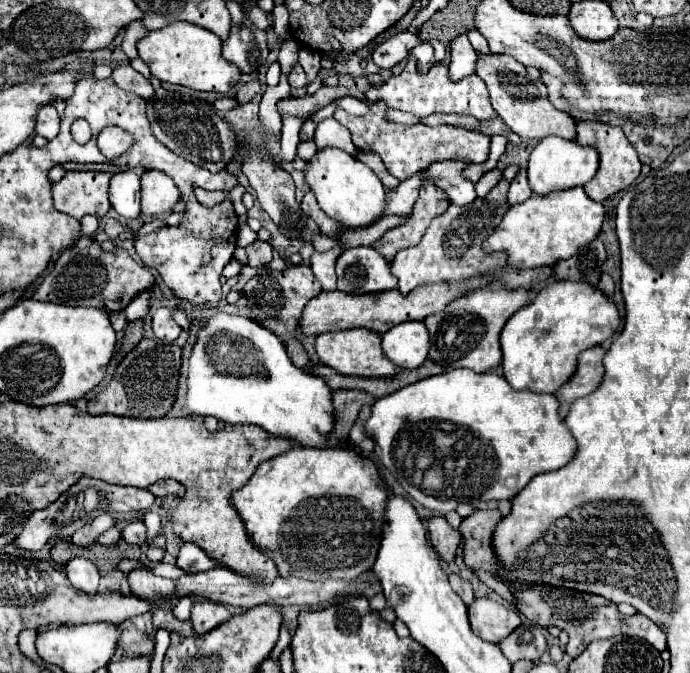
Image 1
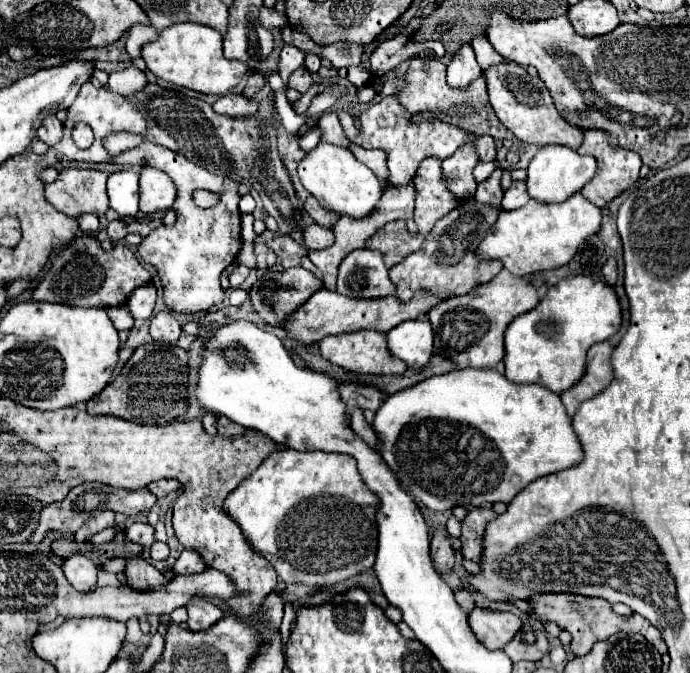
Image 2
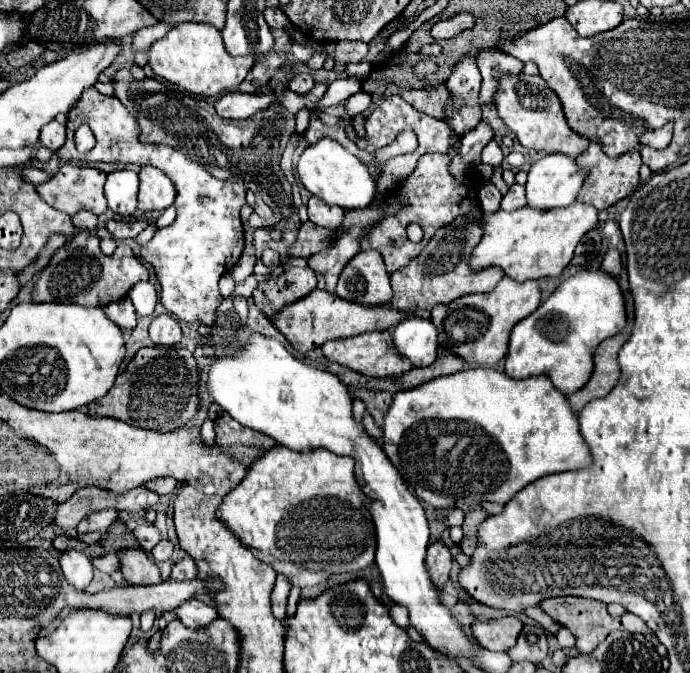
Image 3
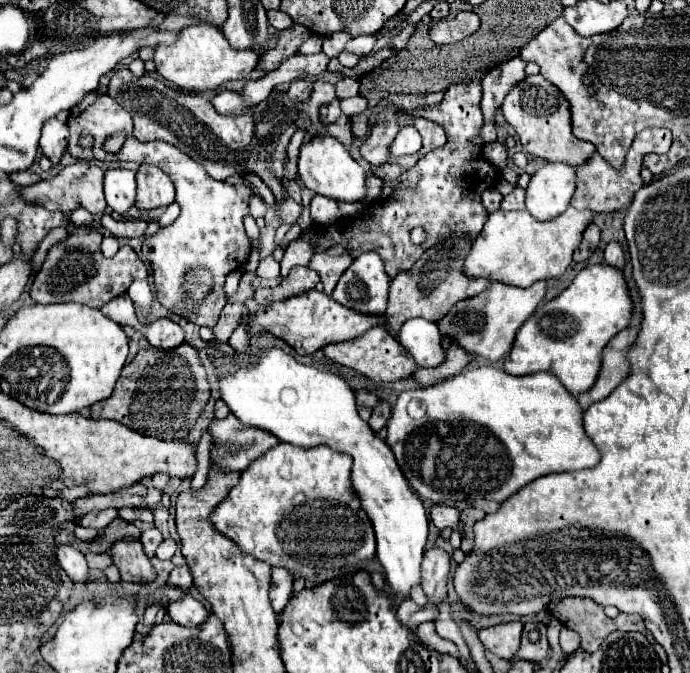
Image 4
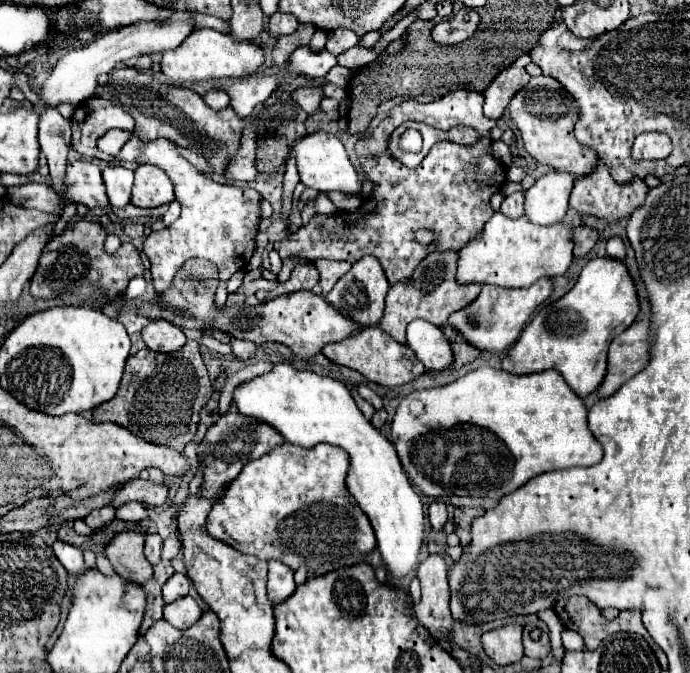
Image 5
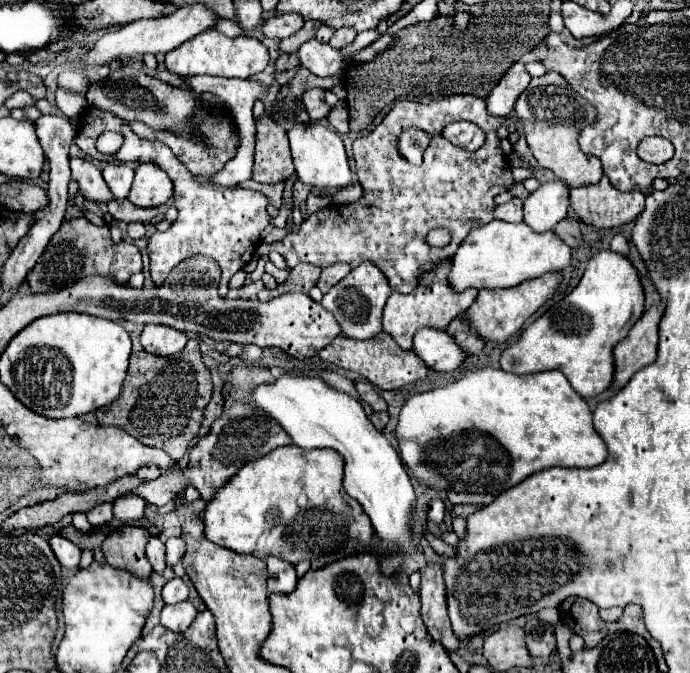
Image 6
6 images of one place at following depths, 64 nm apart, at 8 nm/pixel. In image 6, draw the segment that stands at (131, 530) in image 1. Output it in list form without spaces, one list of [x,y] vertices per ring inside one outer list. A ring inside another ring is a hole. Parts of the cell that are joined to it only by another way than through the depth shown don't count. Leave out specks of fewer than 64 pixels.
[[[152,536],[148,546],[146,546],[146,556],[154,568],[154,572],[162,574],[164,568],[166,568],[166,560],[164,560],[164,554],[166,554],[166,548],[164,548],[164,542],[158,538],[158,536]]]

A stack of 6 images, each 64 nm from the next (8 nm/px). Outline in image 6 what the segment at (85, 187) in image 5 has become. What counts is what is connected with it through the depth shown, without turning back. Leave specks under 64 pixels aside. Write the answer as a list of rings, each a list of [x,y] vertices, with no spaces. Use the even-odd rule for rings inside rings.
[[[70,158],[70,168],[72,168],[72,178],[78,182],[78,190],[84,194],[86,200],[92,202],[110,202],[112,192],[108,184],[102,178],[102,172],[86,158]]]

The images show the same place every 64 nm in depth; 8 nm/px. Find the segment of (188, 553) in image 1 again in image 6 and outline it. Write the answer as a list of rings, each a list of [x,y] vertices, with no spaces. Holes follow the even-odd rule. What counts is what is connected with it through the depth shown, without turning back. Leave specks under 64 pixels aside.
[[[174,578],[164,586],[162,598],[164,598],[166,604],[184,602],[184,600],[188,600],[188,586],[182,582],[182,578]]]

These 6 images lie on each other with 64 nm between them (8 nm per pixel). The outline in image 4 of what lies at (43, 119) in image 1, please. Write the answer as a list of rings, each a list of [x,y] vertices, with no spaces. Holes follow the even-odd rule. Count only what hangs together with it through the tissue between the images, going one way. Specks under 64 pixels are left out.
[[[58,118],[46,120],[42,128],[42,136],[40,136],[40,150],[44,152],[44,156],[48,156],[52,166],[60,164],[60,158],[66,152],[66,146],[68,146],[66,122],[60,122]]]

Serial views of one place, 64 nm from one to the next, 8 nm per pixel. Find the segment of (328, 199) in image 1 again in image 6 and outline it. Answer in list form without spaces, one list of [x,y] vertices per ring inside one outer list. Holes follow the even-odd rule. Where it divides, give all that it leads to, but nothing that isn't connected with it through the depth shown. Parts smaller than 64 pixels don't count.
[[[298,124],[292,130],[288,130],[288,140],[290,140],[290,150],[292,150],[292,160],[296,166],[298,180],[312,188],[338,188],[338,186],[350,186],[350,166],[344,150],[344,142],[340,134],[336,134],[332,128],[324,124]]]

